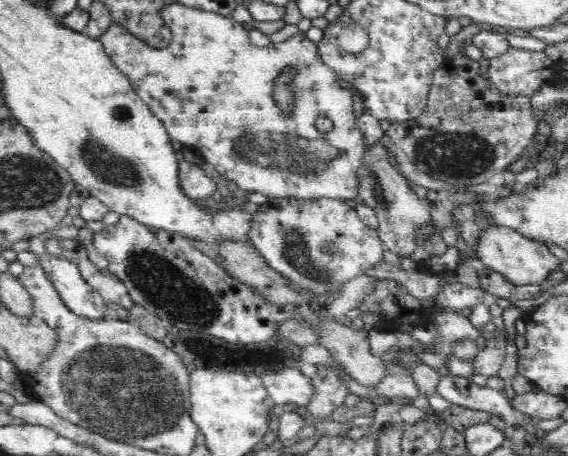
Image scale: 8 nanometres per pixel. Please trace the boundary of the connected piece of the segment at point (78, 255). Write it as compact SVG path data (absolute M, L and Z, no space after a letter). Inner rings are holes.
M51 237L44 242L43 251L59 255L79 267L81 275L85 280L91 278L94 274L101 272L99 268L87 257L87 251L80 244L78 239L57 239Z

